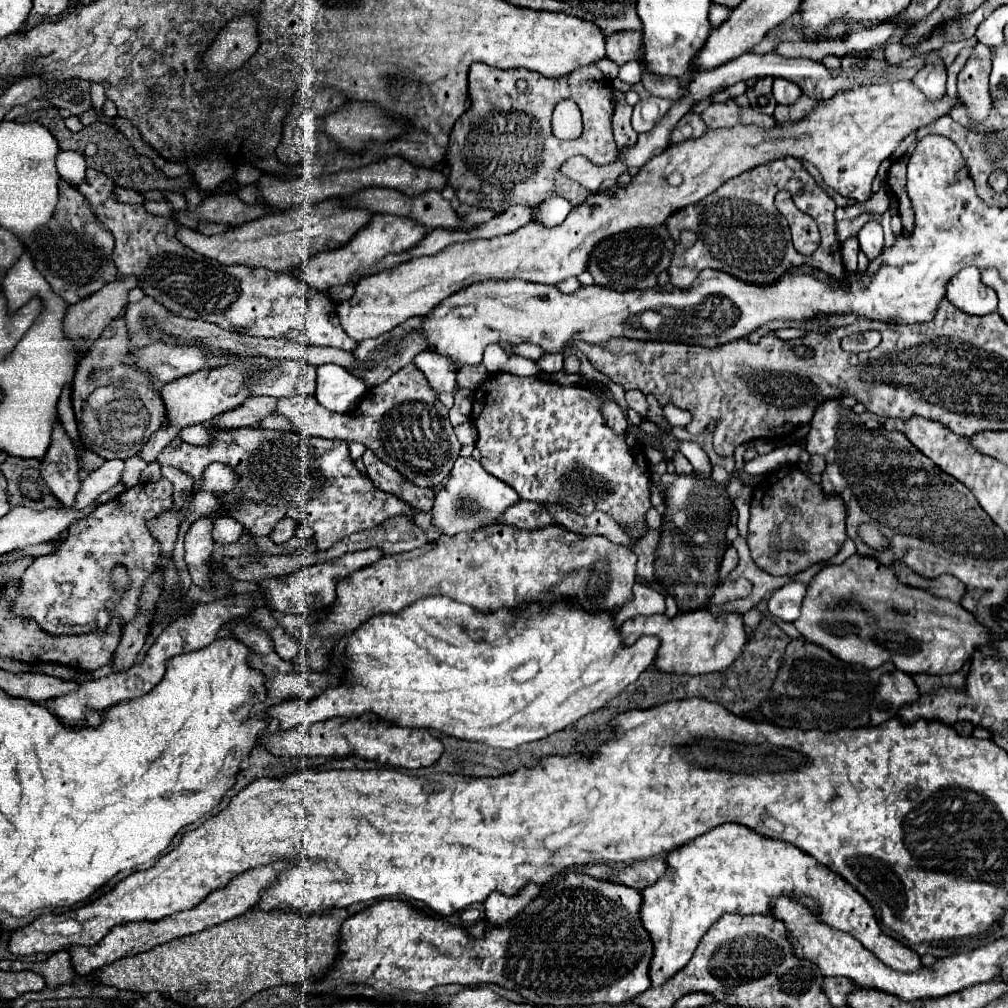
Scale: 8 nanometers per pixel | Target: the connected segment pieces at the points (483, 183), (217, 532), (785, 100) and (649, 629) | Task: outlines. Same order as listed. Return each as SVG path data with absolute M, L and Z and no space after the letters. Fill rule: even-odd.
M475 62L469 70L469 110L455 122L449 148L447 148L447 162L451 166L449 174L449 186L457 190L459 202L465 202L469 206L479 204L479 198L485 196L483 204L489 210L501 210L501 198L511 196L511 204L537 204L543 198L549 196L549 190L557 186L557 194L565 196L573 202L573 206L581 204L587 198L587 190L579 186L577 182L557 174L557 168L571 156L585 156L593 164L611 164L617 156L617 146L613 140L613 128L611 128L611 114L613 114L613 100L611 100L611 88L607 78L599 72L595 64L583 66L573 70L567 76L561 78L545 78L531 70L501 70L493 68L481 62ZM571 98L581 110L583 116L583 132L575 140L559 140L551 130L551 114L557 102Z
M221 516L221 518L215 518L213 522L213 540L219 544L237 542L241 532L243 532L243 526L231 516Z
M775 78L775 82L773 82L773 96L775 96L777 104L789 106L801 96L801 88L795 82L789 82L785 78Z
M707 610L683 612L673 618L669 618L665 614L635 616L623 624L621 634L623 634L625 644L633 644L643 634L661 638L655 666L663 672L681 672L681 674L723 672L733 664L733 660L737 660L741 656L741 650L747 642L741 614L723 614L723 616L715 618Z

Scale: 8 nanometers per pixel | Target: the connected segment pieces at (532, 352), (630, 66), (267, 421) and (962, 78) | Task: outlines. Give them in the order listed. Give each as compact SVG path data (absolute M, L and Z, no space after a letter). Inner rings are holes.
M519 344L519 346L513 346L513 352L519 354L519 356L525 356L525 358L531 358L531 360L537 360L539 354L543 354L543 350L535 344Z
M635 60L631 62L625 62L621 68L619 68L619 80L623 80L625 84L635 84L639 82L639 64Z
M269 414L265 416L259 424L259 428L265 428L265 430L289 430L289 422L285 422L285 418L277 418L277 414Z
M978 42L973 49L967 64L959 72L959 100L967 108L969 118L981 124L991 112L989 98L989 72L991 72L991 48Z

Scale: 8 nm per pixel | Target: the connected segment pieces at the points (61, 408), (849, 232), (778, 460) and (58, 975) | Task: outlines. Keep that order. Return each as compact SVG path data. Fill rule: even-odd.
M71 384L63 388L61 392L61 398L57 402L57 414L69 434L71 440L75 440L79 444L79 434L77 434L77 420L75 420L75 414L73 414L73 406L71 406Z
M861 214L855 222L837 222L837 240L839 240L839 244L843 244L849 236L855 236L857 232L859 232L859 228L865 224L865 222L869 222L871 218L875 218L875 220L881 220L881 216L871 216L871 214Z
M791 444L791 446L775 448L775 450L769 452L769 454L763 454L763 456L759 456L759 458L753 458L753 460L745 462L743 470L735 470L735 472L745 472L745 474L765 474L765 472L771 472L771 470L779 470L781 466L799 462L801 450L803 450L801 444L797 444L797 446Z
M59 950L51 954L43 962L19 962L19 960L9 960L9 970L31 970L37 972L45 978L45 984L49 988L61 986L61 984L71 984L75 980L75 972L71 966L71 958L65 950Z

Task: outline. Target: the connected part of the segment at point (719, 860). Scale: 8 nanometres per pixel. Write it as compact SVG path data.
M721 824L669 852L667 866L669 872L641 892L645 902L641 920L655 944L653 966L649 968L653 986L667 982L691 960L699 940L721 914L773 914L773 902L779 896L815 900L819 922L851 934L887 966L901 972L923 968L919 954L883 934L873 908L857 894L857 888L785 840L761 836L749 826Z

